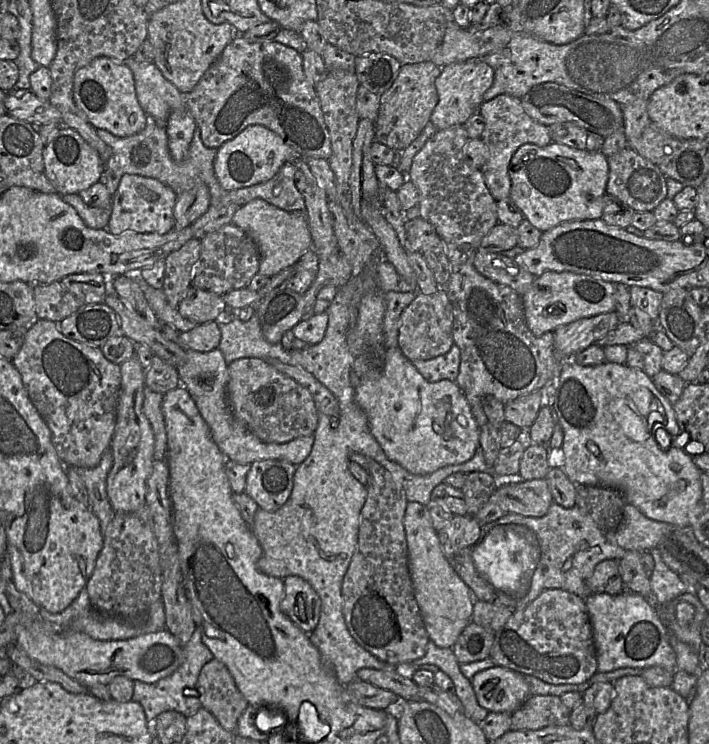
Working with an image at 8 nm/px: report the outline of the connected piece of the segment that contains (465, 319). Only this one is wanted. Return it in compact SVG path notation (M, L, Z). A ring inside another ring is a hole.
M454 125L444 130L438 130L432 135L422 147L422 149L415 155L410 169L410 181L416 186L419 192L419 210L420 218L430 223L436 230L439 237L443 240L448 260L451 266L450 279L445 287L442 287L451 303L453 310L453 340L456 346L460 349L461 360L459 374L456 379L456 384L460 387L468 400L471 407L482 405L482 397L485 395L493 395L503 404L508 403L520 396L529 394L537 390L549 390L552 382L558 381L562 363L560 362L554 352L553 332L547 332L541 337L533 335L527 326L524 307L521 296L508 286L500 285L485 276L481 275L474 267L473 261L476 252L479 249L481 240L499 223L497 216L497 201L492 197L486 183L484 176L480 170L470 168L464 161L464 147L467 143L468 137L463 125Z

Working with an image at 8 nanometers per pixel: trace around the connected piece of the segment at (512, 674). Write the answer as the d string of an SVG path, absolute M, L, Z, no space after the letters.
M502 666L480 671L470 681L479 705L489 712L513 714L532 696L525 675Z

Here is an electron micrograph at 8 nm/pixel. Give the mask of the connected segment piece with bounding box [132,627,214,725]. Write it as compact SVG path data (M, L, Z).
M195 628L191 638L184 646L184 660L182 664L169 676L161 678L155 683L134 681L132 700L142 705L147 721L152 725L156 717L162 712L174 710L185 717L194 715L201 707L197 680L202 667L214 658L212 652L203 643L201 630Z

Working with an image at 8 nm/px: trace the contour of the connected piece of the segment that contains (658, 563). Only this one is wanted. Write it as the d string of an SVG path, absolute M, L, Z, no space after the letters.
M657 548L648 550L654 559L654 570L650 576L650 585L654 605L666 607L679 595L691 591L679 575L663 561Z

